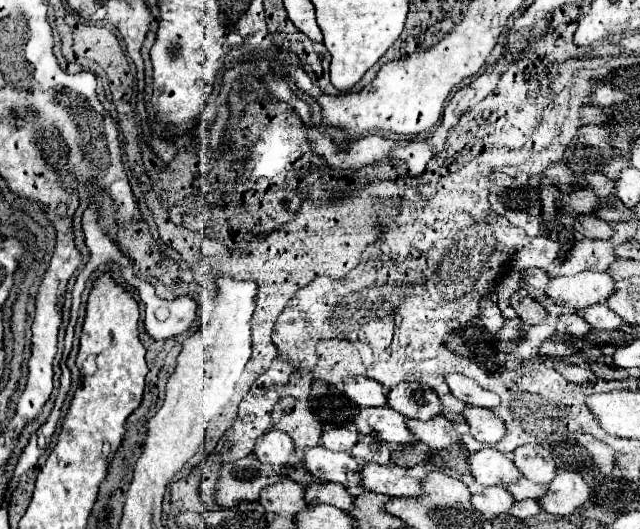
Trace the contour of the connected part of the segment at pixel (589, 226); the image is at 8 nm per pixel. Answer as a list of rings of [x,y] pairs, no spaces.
[[[582,215],[576,221],[576,231],[588,239],[610,239],[614,235],[614,229],[596,215]]]

